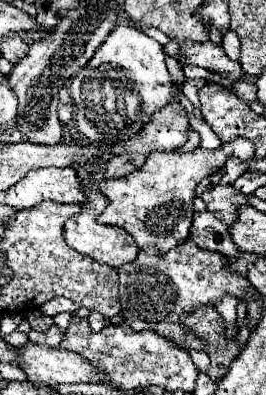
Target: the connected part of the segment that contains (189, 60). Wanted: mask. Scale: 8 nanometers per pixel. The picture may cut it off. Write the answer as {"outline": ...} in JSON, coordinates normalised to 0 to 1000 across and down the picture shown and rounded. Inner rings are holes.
{"outline":[[[680,104],[673,109],[673,159],[680,165],[741,165],[778,170],[808,185],[831,185],[838,195],[861,195],[891,205],[914,190],[914,175],[898,159],[868,154],[831,114],[808,114],[793,104],[778,109],[726,109],[726,104]]]}

